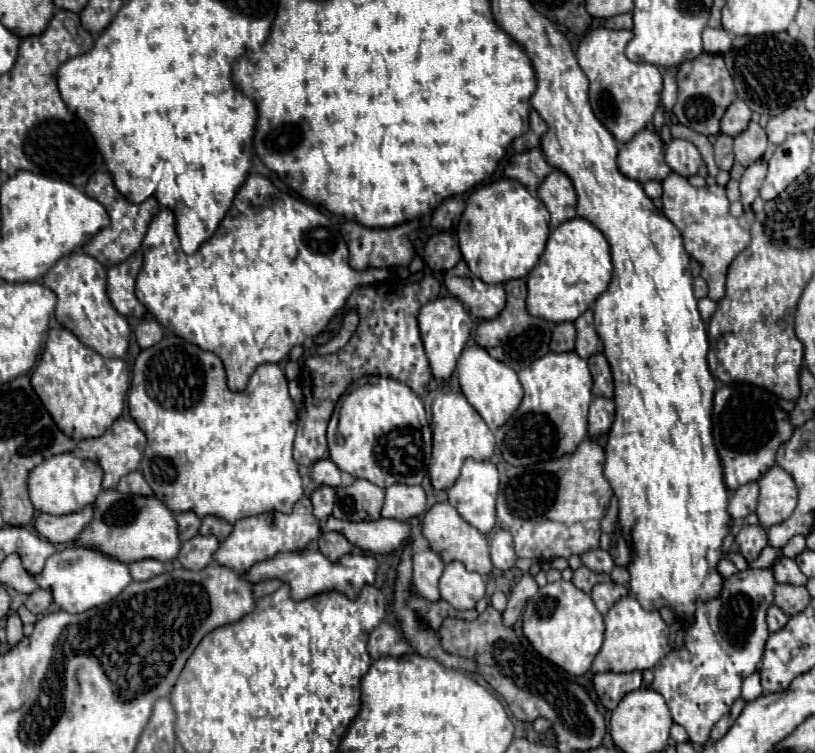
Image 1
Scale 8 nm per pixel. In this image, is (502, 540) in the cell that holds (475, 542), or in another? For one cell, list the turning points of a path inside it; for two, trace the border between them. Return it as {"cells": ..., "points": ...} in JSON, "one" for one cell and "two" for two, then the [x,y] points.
{"cells":"two","points":[[489,536],[489,553],[494,571]]}

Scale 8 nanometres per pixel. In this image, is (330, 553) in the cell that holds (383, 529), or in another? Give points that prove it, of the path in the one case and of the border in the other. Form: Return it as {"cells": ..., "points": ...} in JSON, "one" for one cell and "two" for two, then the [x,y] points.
{"cells":"two","points":[[323,532],[334,531],[343,534],[348,539],[348,542],[350,542],[350,544],[353,544],[353,547],[355,549]]}

